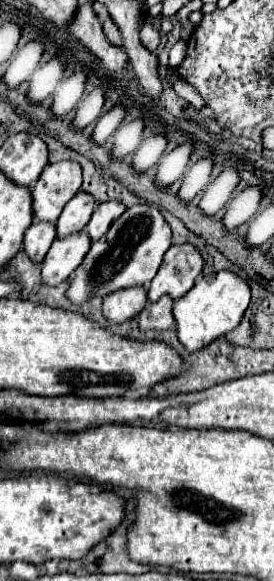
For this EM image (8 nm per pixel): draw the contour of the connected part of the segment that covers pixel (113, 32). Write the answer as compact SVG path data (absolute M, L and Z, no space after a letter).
M106 19L102 25L104 25L104 35L106 35L106 39L108 39L112 45L122 47L122 39L120 39L120 31L118 31L116 23L114 23L112 19Z

